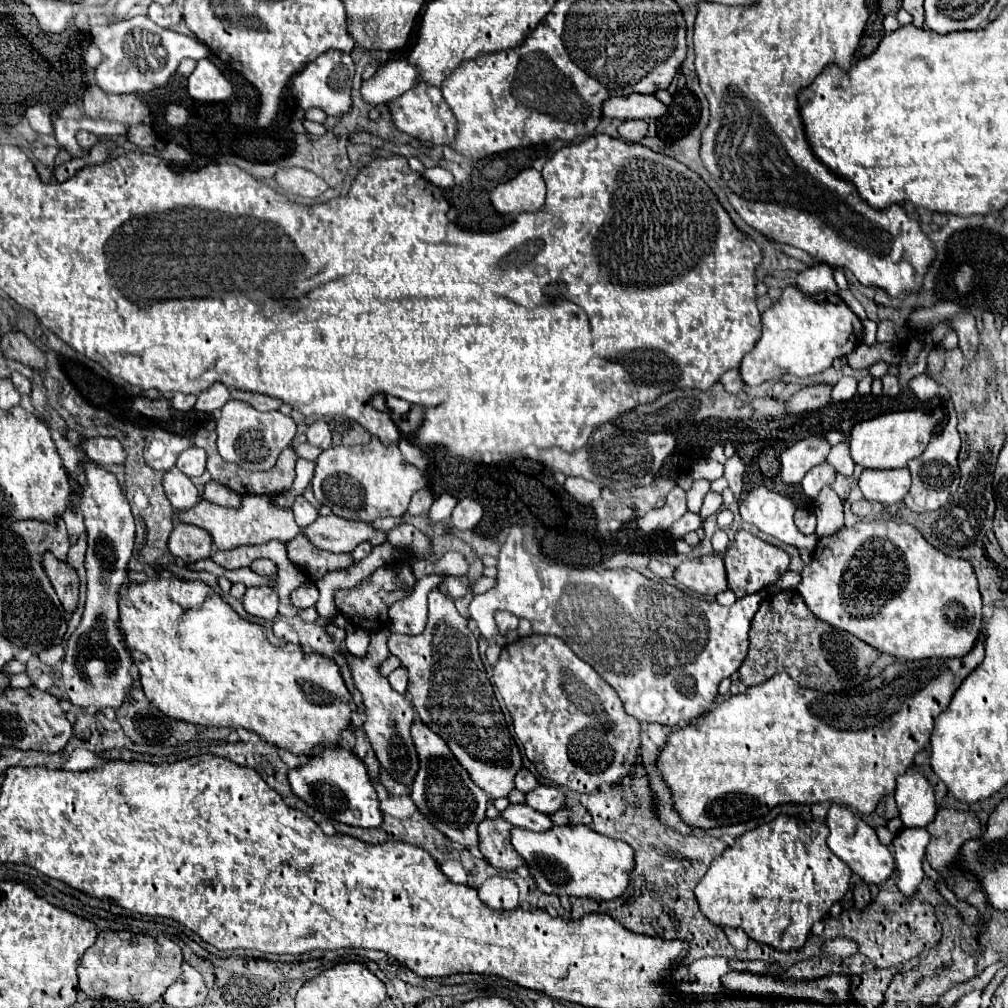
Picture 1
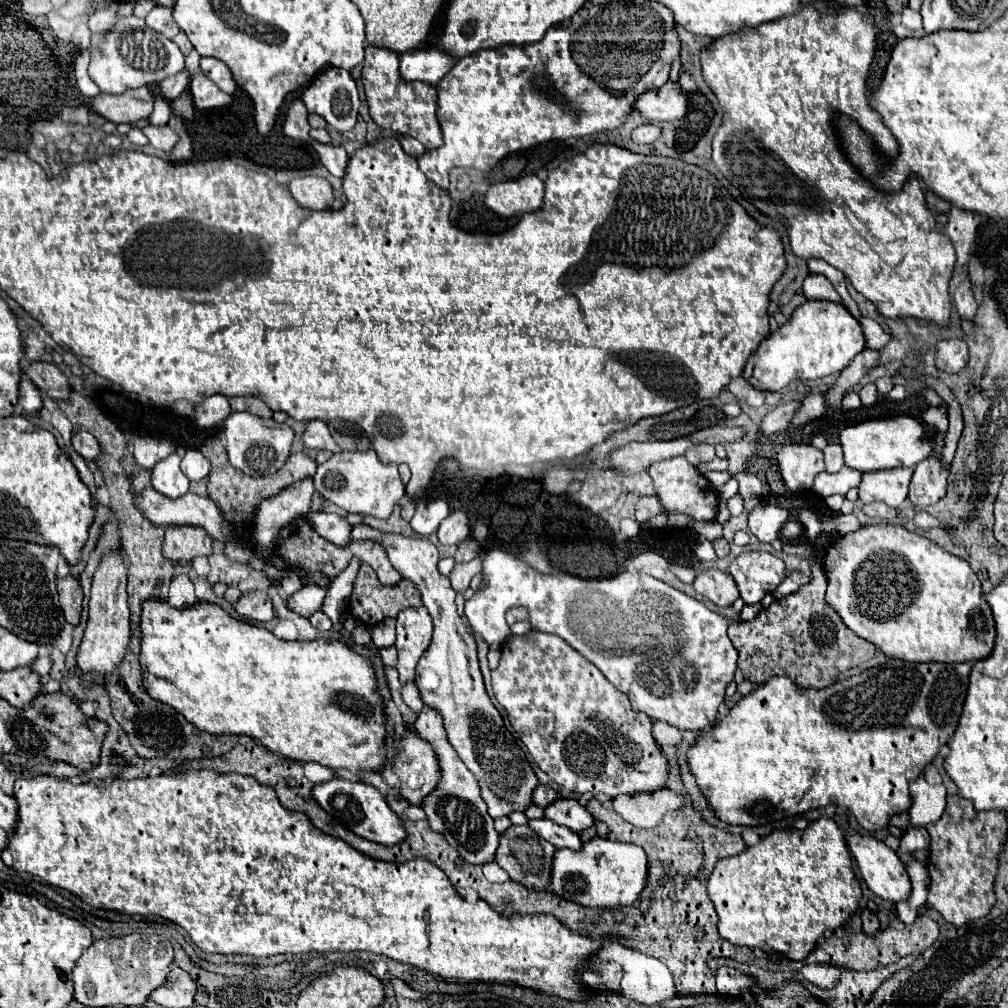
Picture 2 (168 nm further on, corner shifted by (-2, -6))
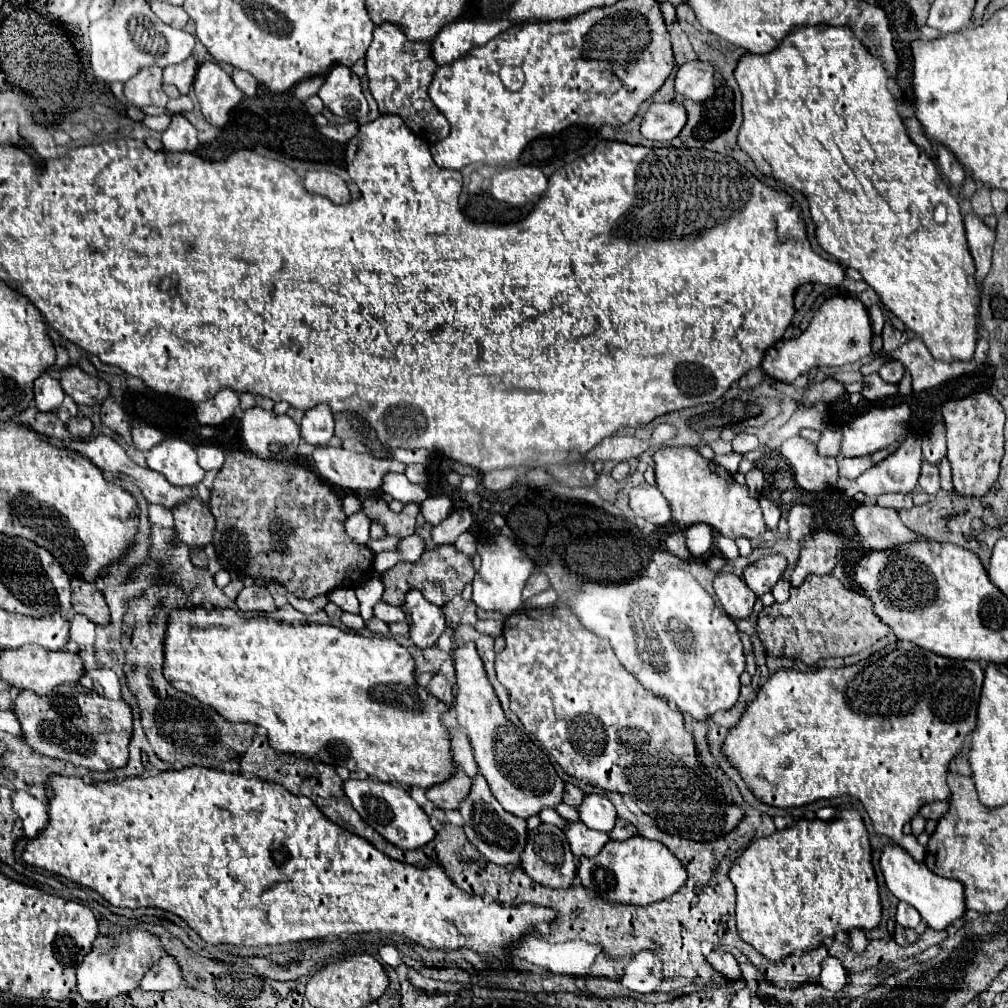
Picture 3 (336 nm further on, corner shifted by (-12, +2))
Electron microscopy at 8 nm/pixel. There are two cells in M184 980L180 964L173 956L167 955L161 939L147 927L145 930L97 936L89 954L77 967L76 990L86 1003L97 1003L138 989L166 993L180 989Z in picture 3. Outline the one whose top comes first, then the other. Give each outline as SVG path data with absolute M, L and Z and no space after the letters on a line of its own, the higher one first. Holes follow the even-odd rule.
M145 930L120 932L110 936L97 936L89 954L78 965L76 971L76 990L86 1003L97 1003L125 995L140 989L141 979L149 969L158 964L162 956L168 956L158 935Z
M162 956L158 964L149 969L141 979L140 989L166 993L180 989L184 986L185 977L182 975L181 966L173 956Z

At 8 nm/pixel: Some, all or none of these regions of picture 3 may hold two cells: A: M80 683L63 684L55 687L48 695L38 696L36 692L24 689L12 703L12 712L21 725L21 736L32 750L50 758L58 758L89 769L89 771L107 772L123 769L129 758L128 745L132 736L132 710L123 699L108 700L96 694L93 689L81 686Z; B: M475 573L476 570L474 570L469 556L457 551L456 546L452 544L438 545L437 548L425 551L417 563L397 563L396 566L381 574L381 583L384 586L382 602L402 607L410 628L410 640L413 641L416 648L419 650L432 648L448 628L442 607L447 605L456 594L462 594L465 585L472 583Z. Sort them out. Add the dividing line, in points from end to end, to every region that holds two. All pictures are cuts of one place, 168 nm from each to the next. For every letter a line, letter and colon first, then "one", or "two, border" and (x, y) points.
A: one
B: two, border (402, 607), (406, 594), (411, 590), (416, 590), (424, 599), (441, 607)

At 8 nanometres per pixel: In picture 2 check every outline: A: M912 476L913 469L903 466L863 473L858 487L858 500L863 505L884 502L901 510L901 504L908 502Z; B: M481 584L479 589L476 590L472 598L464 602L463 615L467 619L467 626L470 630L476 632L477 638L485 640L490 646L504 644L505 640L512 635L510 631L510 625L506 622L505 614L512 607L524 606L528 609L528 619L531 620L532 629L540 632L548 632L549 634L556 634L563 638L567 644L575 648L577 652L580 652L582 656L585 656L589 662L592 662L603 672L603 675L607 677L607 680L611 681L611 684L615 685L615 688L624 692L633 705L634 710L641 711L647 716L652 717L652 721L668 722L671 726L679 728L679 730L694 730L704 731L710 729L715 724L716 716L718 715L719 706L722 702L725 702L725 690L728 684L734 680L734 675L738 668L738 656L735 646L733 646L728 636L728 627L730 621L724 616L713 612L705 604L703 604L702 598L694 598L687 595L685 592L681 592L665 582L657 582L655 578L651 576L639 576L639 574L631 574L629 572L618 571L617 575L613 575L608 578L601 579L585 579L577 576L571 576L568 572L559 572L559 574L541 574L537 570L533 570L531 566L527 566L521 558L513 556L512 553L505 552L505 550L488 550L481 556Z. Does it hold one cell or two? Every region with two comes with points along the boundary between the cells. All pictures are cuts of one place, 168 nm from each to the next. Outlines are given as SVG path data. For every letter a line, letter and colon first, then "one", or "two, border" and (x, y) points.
A: one
B: one

